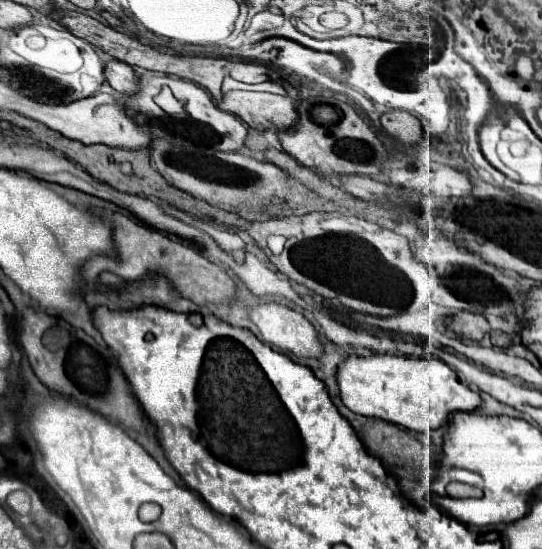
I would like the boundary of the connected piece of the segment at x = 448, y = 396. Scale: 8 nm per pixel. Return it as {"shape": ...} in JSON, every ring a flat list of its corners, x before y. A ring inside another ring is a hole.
{"shape":[[391,354,347,356,335,372,339,396,343,404,361,416,381,418,385,422,429,432,449,420,449,414,459,410,475,410,481,404,477,392,471,392,455,372,435,358,407,358]]}

